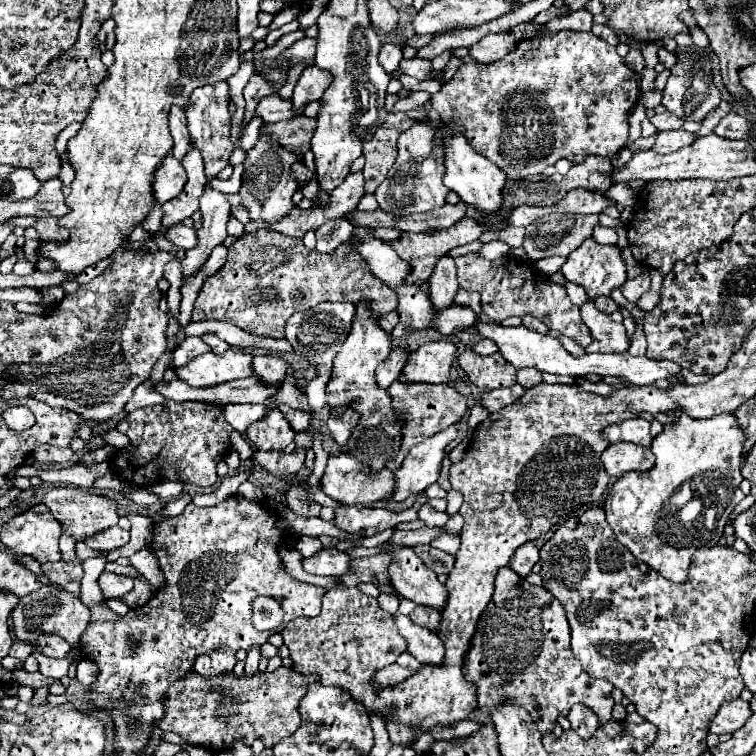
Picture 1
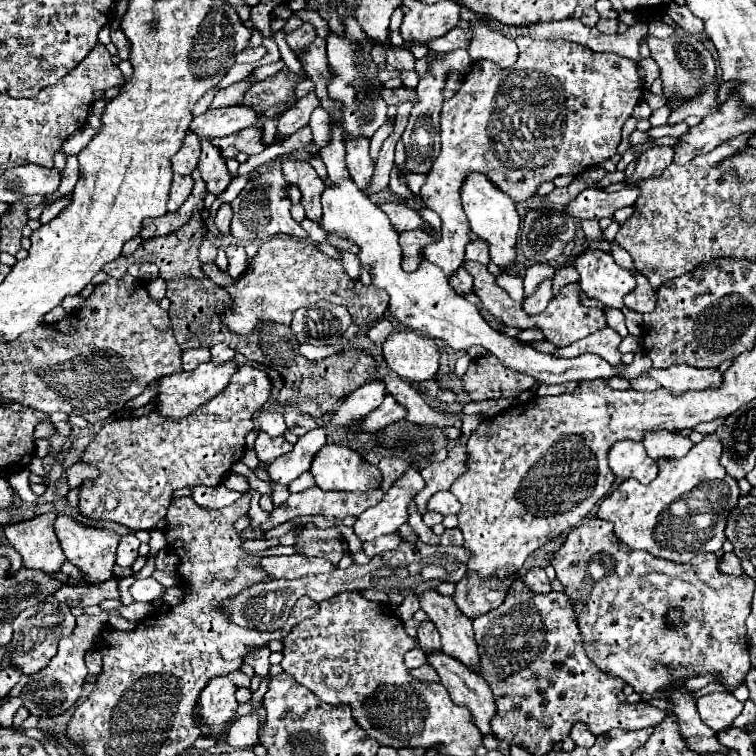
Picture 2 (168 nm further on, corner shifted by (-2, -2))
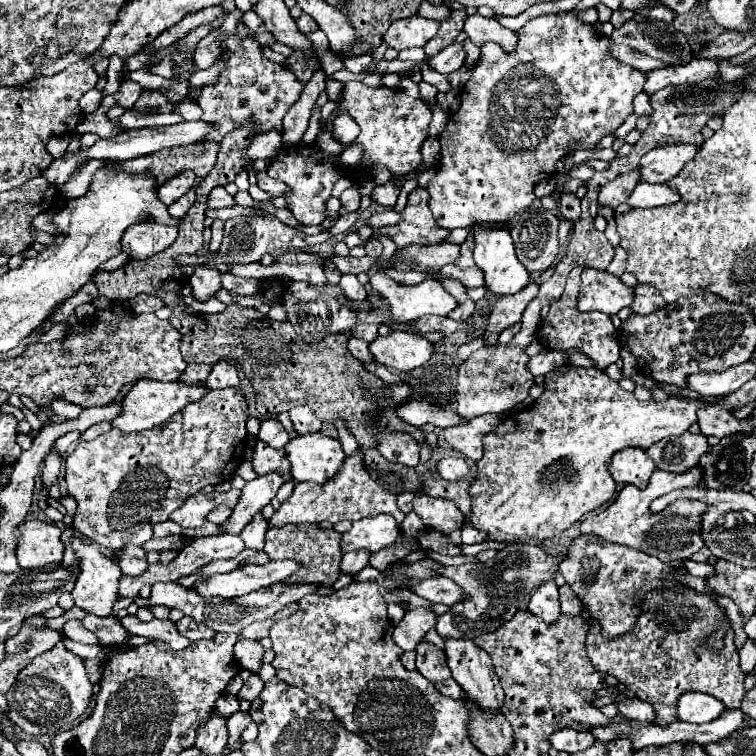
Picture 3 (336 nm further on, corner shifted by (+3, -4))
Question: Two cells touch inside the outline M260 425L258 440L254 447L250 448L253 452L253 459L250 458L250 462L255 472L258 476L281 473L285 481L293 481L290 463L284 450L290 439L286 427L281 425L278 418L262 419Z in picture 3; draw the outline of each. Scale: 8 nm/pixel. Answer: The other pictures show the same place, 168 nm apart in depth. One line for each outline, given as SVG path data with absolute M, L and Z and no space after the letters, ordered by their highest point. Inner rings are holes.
M278 418L262 419L260 424L258 439L266 442L266 445L274 449L284 448L289 442L290 437L286 431L286 427L281 425Z
M258 439L250 451L253 452L253 459L250 458L250 462L258 476L281 473L285 477L285 481L293 481L292 474L290 474L290 463L284 448L271 448L266 445L266 442Z

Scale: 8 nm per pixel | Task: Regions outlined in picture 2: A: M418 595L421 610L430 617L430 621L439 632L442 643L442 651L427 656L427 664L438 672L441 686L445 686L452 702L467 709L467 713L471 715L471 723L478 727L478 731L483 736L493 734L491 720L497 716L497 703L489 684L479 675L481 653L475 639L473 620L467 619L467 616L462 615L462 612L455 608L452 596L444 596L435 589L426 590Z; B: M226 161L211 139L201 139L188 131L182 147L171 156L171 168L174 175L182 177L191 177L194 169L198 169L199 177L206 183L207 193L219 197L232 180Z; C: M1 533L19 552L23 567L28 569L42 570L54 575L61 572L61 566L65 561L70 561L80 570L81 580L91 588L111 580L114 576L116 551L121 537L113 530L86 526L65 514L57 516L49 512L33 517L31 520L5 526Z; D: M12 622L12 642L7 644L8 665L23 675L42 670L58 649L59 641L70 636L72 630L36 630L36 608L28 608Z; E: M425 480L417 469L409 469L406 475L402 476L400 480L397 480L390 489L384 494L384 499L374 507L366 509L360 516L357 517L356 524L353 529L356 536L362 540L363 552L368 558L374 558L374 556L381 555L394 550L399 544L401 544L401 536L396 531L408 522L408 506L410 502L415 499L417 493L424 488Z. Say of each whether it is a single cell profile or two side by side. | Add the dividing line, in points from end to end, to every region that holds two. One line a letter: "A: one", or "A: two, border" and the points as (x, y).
A: two, border (442, 651), (455, 658), (465, 667), (478, 673)
B: two, border (201, 139), (199, 141), (201, 152), (196, 164), (197, 168)
C: two, border (57, 516), (53, 523), (53, 530), (67, 560)
D: one
E: two, border (395, 533), (384, 534), (363, 542)

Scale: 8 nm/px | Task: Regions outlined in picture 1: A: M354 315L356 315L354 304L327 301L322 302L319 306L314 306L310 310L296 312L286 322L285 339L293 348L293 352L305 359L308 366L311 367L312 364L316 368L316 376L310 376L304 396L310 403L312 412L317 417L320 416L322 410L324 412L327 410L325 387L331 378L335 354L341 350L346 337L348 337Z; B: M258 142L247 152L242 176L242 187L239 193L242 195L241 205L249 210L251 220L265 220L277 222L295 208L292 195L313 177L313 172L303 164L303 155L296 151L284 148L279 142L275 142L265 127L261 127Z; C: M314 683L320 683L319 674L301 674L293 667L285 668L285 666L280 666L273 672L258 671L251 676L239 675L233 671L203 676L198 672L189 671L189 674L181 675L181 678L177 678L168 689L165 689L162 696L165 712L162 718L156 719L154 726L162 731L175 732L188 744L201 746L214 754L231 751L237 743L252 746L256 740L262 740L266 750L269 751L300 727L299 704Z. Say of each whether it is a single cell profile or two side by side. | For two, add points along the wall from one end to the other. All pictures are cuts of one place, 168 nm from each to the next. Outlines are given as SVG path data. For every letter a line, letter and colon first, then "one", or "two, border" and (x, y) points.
A: one
B: two, border (302, 163), (298, 162), (292, 168), (292, 172), (300, 187)
C: one

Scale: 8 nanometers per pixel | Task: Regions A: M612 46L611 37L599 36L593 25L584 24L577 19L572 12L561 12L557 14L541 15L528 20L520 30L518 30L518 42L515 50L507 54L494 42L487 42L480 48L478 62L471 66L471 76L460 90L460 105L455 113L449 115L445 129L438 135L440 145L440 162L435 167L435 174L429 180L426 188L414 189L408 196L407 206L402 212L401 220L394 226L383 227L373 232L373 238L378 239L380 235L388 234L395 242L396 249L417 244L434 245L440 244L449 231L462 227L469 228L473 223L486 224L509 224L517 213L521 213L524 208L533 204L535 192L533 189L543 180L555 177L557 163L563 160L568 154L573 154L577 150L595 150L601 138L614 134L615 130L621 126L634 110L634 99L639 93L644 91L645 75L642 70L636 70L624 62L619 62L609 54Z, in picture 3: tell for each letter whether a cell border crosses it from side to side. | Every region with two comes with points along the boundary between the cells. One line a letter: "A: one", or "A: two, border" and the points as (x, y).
A: two, border (426, 188), (428, 209), (432, 217), (441, 227), (448, 231)

